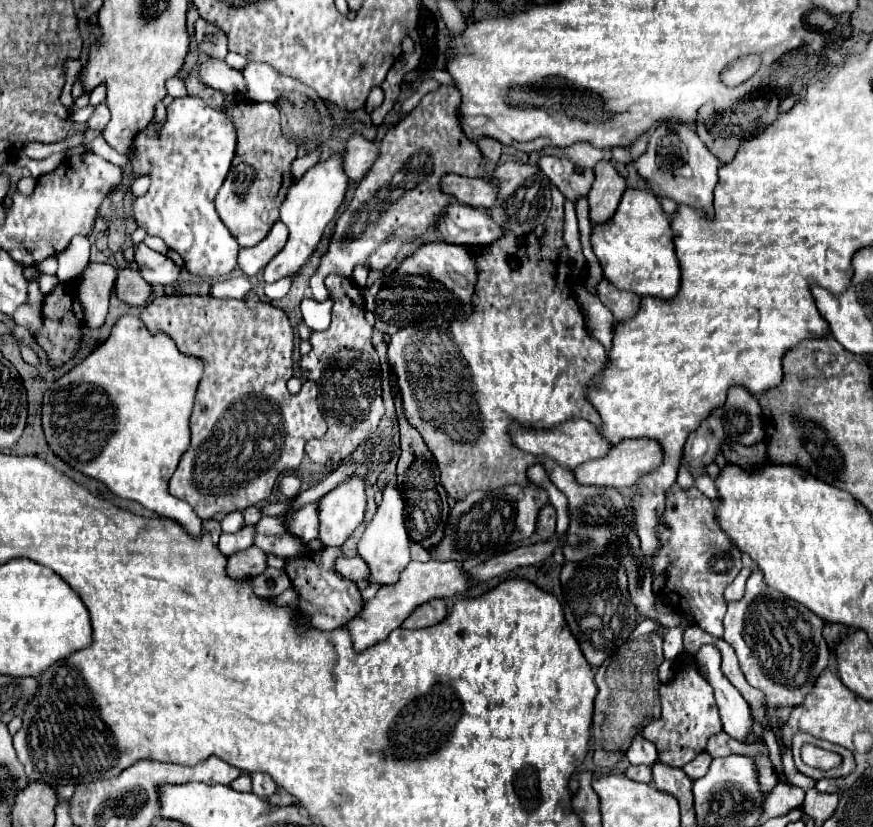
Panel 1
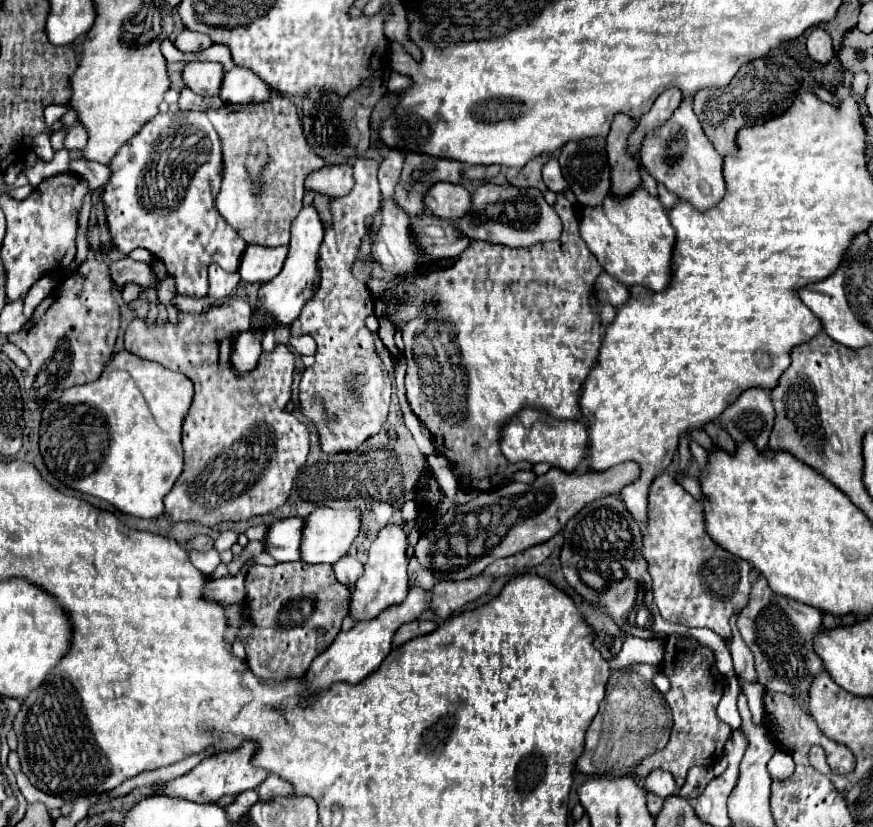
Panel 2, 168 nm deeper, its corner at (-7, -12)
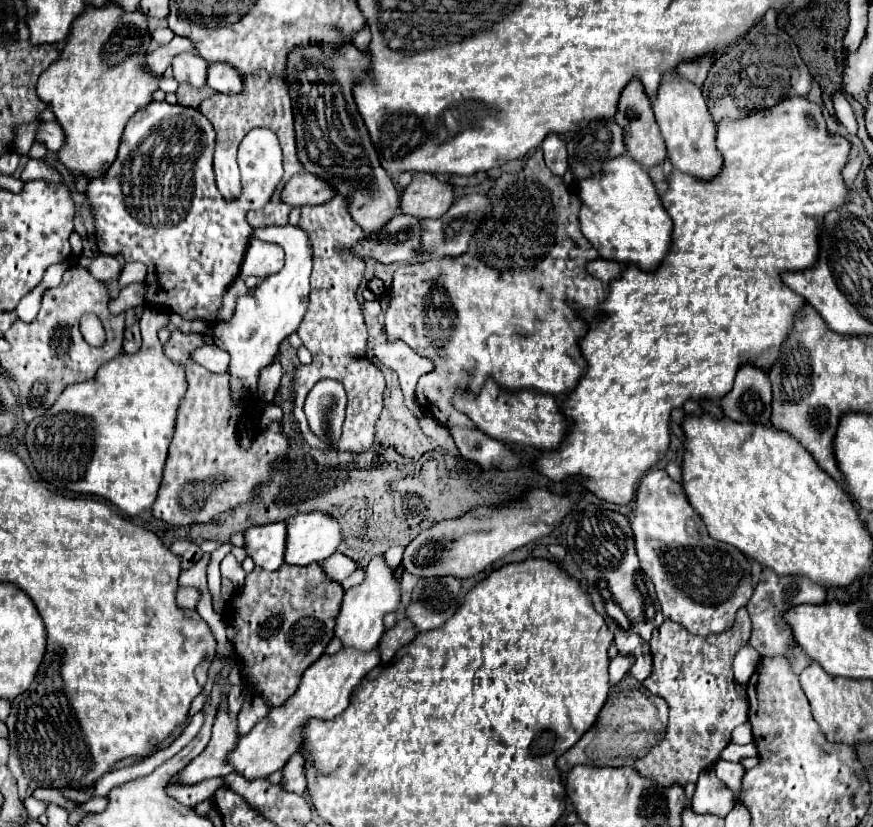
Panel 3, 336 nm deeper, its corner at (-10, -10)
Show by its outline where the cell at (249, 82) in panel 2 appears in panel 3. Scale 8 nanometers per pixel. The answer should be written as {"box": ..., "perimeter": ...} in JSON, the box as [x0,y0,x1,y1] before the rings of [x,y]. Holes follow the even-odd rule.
{"box":[207,63,241,93],"perimeter":[[[211,63],[207,71],[207,85],[219,93],[237,93],[241,91],[241,73],[233,71],[225,63]]]}

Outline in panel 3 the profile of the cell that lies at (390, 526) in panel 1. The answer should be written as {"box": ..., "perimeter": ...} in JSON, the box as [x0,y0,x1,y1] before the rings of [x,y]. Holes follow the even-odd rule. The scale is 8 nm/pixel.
{"box":[335,557,401,651],"perimeter":[[[373,557],[369,567],[365,569],[367,577],[361,585],[351,587],[345,591],[339,615],[335,619],[335,637],[341,641],[343,647],[351,647],[357,651],[371,651],[377,647],[385,627],[383,627],[383,615],[389,611],[395,611],[401,599],[399,581],[395,579],[395,571],[389,569],[383,561],[383,557]]]}

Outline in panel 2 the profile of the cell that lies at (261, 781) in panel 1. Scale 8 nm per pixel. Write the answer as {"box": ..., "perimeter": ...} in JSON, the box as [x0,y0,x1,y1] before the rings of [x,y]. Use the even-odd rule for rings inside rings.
{"box":[258,775,292,801],"perimeter":[[[268,775],[258,787],[258,795],[262,801],[270,801],[282,795],[292,795],[292,785],[288,785],[288,781],[280,779],[278,775]]]}

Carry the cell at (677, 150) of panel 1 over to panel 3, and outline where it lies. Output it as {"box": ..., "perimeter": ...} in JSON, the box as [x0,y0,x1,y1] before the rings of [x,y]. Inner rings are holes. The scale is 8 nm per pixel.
{"box":[653,73,723,179],"perimeter":[[[675,73],[667,75],[661,79],[661,85],[653,99],[653,111],[661,127],[669,159],[675,169],[689,173],[697,179],[711,179],[713,175],[717,175],[717,171],[721,171],[723,159],[715,147],[717,125],[713,123],[713,117],[707,109],[701,87],[683,77],[677,77]]]}

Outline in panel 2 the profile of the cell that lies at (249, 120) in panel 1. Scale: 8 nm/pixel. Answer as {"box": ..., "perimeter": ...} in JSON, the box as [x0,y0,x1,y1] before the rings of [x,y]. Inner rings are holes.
{"box":[208,93,324,245],"perimeter":[[[274,93],[274,97],[262,105],[224,105],[218,111],[210,109],[208,119],[216,127],[224,145],[222,189],[216,197],[216,207],[220,215],[232,225],[238,235],[242,235],[246,245],[288,245],[290,225],[302,209],[304,179],[310,171],[324,167],[324,161],[310,151],[310,145],[296,115],[296,105],[288,97]],[[254,139],[262,139],[268,147],[268,163],[258,177],[258,191],[254,189],[246,167],[248,151]]]}

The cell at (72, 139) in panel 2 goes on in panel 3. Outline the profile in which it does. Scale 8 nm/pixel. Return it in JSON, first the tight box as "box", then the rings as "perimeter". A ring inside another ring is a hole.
{"box":[35,121,65,153],"perimeter":[[[47,121],[47,123],[39,123],[37,133],[35,133],[35,141],[43,143],[47,147],[47,151],[57,153],[65,139],[63,139],[63,133],[61,133],[61,127],[57,127],[55,121]]]}

